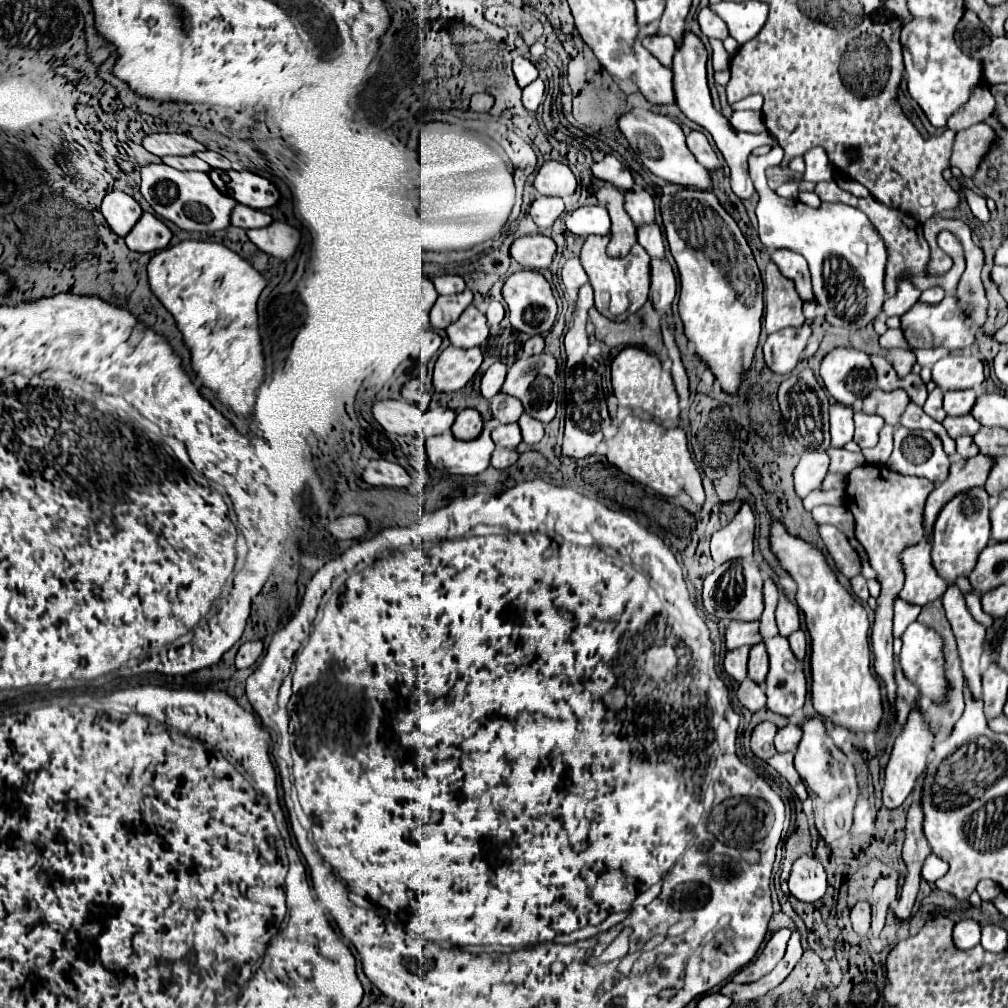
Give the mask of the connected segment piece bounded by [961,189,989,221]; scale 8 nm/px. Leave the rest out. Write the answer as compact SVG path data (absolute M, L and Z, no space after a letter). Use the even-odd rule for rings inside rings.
M963 189L961 193L963 193L963 197L965 197L965 201L967 201L969 209L971 209L971 213L973 213L979 221L989 221L989 209L987 209L987 205L985 205L985 197L977 195L977 193L971 191L971 189Z

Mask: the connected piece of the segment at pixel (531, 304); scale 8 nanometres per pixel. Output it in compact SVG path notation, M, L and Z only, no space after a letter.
M533 269L513 273L503 285L503 299L509 305L509 321L517 331L527 335L545 335L553 327L557 315L557 301L553 297L551 285L541 273Z

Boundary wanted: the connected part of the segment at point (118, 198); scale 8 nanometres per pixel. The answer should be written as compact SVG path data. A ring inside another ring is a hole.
M123 191L107 193L107 197L103 199L103 205L101 205L101 211L103 211L103 217L109 223L109 227L121 237L125 237L127 231L133 229L137 219L143 215L141 205Z

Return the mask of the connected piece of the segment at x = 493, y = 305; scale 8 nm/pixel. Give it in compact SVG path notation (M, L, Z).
M491 301L488 303L485 315L489 324L497 325L504 318L505 309L500 302Z

